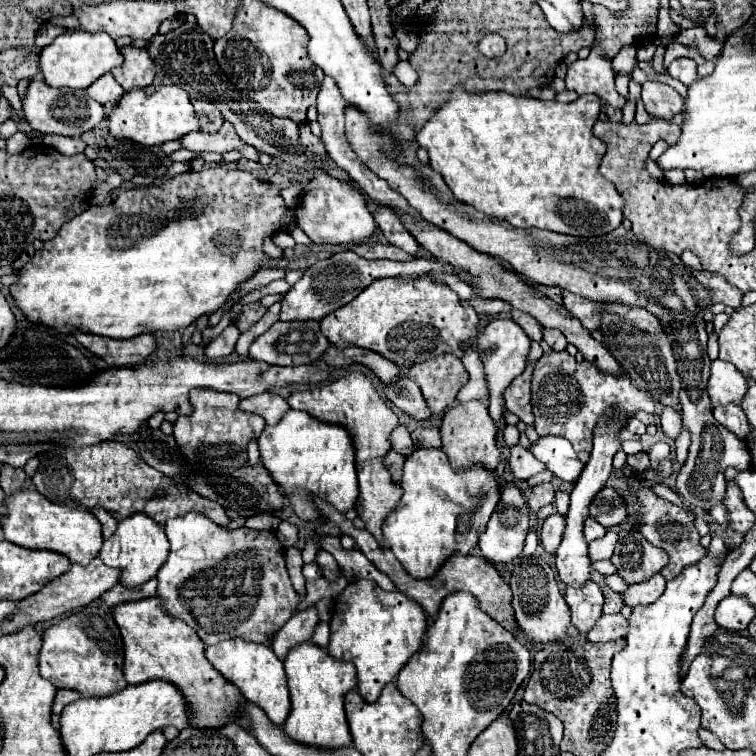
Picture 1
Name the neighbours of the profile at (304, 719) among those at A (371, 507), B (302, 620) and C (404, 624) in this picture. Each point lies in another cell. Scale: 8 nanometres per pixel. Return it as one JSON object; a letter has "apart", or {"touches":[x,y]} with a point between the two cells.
{"A":"apart","B":{"touches":[295,646]},"C":{"touches":[346,662]}}

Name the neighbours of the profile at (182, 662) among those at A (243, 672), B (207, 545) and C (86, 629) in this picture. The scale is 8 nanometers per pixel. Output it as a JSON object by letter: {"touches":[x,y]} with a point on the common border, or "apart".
{"A":{"touches":[223,675]},"B":{"touches":[180,619]},"C":{"touches":[123,647]}}

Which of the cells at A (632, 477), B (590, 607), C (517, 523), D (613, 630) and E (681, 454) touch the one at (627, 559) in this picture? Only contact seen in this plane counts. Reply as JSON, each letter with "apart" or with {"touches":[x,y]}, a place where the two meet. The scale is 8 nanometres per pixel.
{"A":{"touches":[654,545]},"B":"apart","C":"apart","D":"apart","E":"apart"}

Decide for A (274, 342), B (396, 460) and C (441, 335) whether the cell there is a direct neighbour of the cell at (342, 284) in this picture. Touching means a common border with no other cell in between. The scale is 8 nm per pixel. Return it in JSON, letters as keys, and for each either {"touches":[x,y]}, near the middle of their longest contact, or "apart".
{"A":{"touches":[300,319]},"B":"apart","C":{"touches":[357,295]}}

